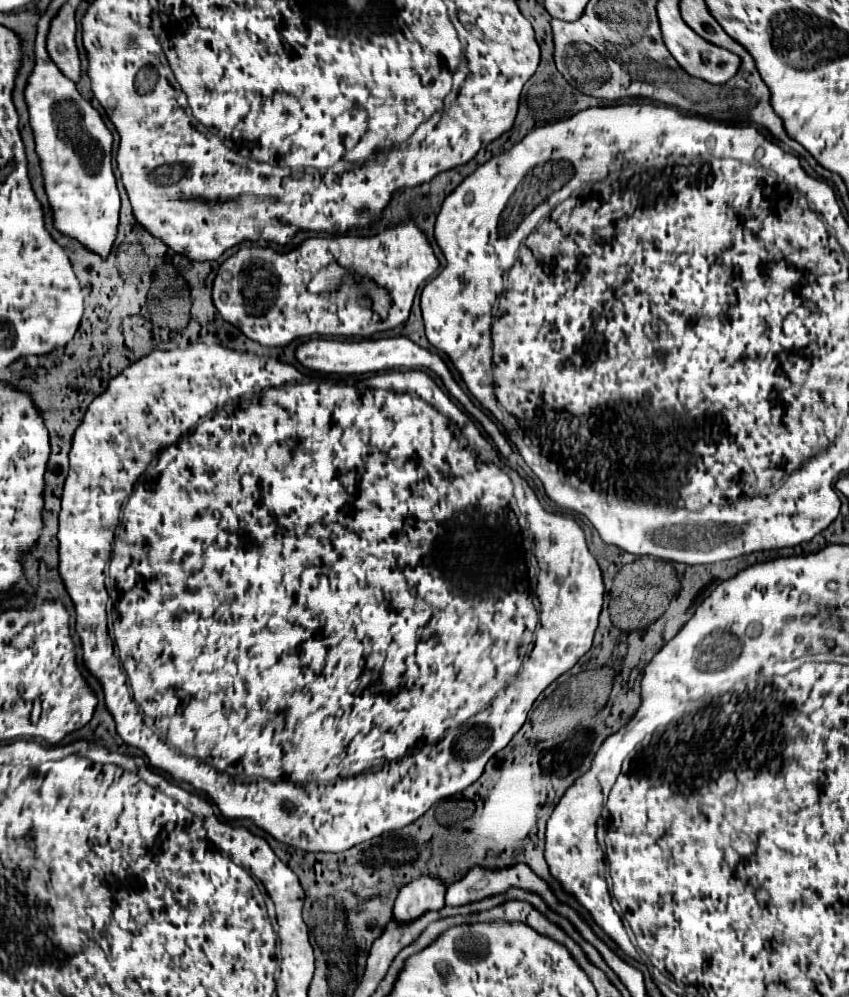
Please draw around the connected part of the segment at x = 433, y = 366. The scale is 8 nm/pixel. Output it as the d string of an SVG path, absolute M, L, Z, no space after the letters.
M397 336L397 338L379 338L379 340L331 340L331 338L315 338L315 340L309 340L305 344L301 344L297 348L297 360L313 370L313 372L327 372L327 374L367 374L367 372L381 372L381 370L395 370L395 368L405 368L405 370L425 370L429 368L431 372L435 372L445 388L449 390L449 394L453 398L457 398L463 408L485 428L485 432L493 438L493 442L497 444L497 450L509 458L511 454L511 446L507 442L507 438L501 434L501 430L491 422L489 416L485 416L481 412L481 408L477 408L471 398L461 390L461 386L453 380L447 364L441 360L441 356L437 352L431 352L431 350L425 350L417 344L413 344L409 338L403 338L403 336Z

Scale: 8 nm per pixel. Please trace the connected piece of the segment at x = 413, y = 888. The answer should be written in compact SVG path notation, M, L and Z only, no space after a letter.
M423 876L419 880L409 882L401 888L395 906L393 906L393 918L401 924L413 924L417 918L431 910L441 910L445 900L445 886L441 880Z

